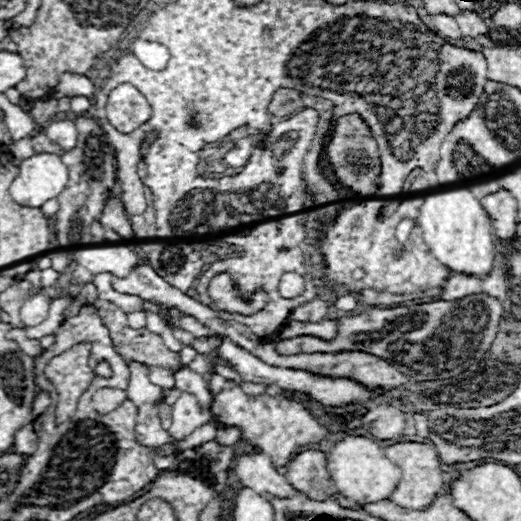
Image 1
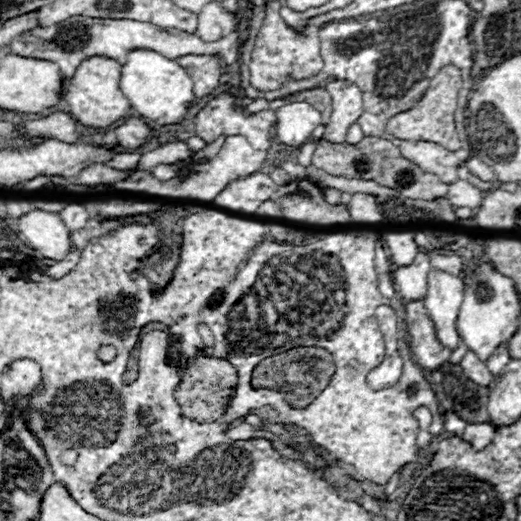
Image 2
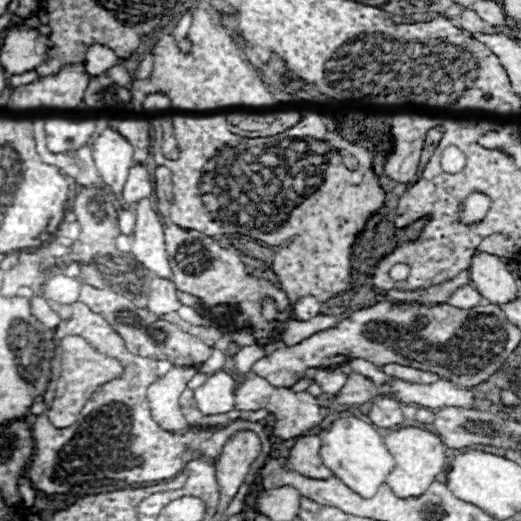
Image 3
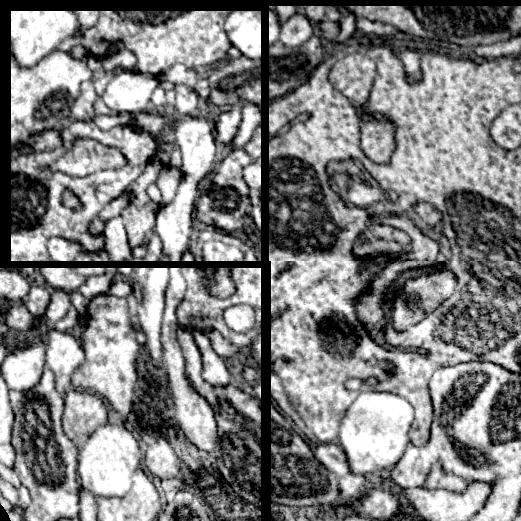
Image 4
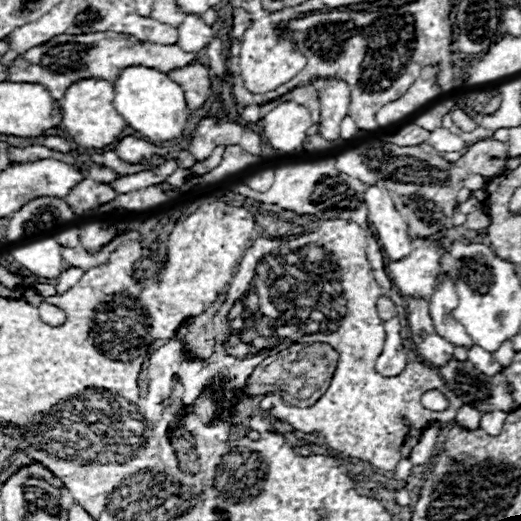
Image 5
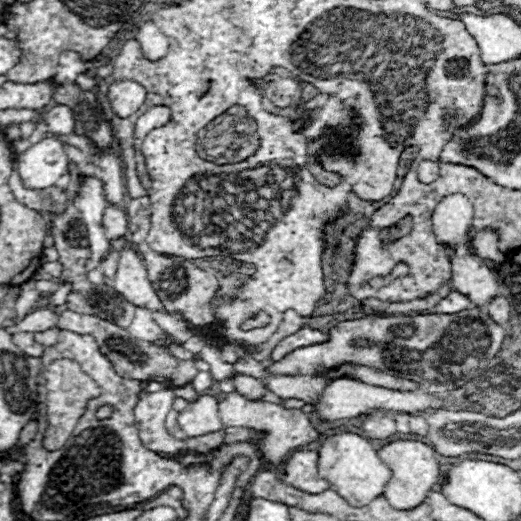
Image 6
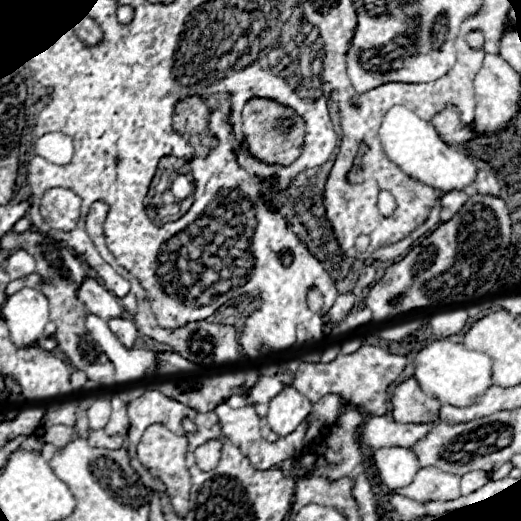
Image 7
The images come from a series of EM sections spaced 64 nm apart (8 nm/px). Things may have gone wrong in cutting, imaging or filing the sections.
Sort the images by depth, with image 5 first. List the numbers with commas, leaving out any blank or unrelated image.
5, 2, 3, 6, 7, 1, 4

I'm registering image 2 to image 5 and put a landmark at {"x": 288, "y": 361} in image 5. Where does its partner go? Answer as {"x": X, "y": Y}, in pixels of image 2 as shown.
{"x": 283, "y": 365}

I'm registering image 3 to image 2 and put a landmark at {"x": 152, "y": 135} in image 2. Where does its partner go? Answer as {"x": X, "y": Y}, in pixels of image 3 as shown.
{"x": 363, "y": 403}

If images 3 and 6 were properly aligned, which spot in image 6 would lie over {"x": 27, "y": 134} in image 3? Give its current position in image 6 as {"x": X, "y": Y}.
{"x": 2, "y": 177}

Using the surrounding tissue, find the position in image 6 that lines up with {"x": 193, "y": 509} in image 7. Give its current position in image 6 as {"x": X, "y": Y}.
{"x": 67, "y": 445}

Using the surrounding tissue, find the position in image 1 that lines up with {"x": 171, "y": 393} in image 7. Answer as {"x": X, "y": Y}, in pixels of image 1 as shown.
{"x": 105, "y": 334}

